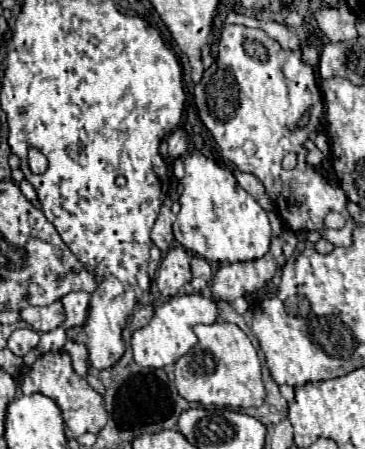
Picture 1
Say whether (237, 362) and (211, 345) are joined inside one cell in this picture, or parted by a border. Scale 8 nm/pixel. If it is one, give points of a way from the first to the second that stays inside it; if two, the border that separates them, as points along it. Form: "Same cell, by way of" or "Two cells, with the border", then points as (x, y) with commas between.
Same cell, by way of (225, 356)

